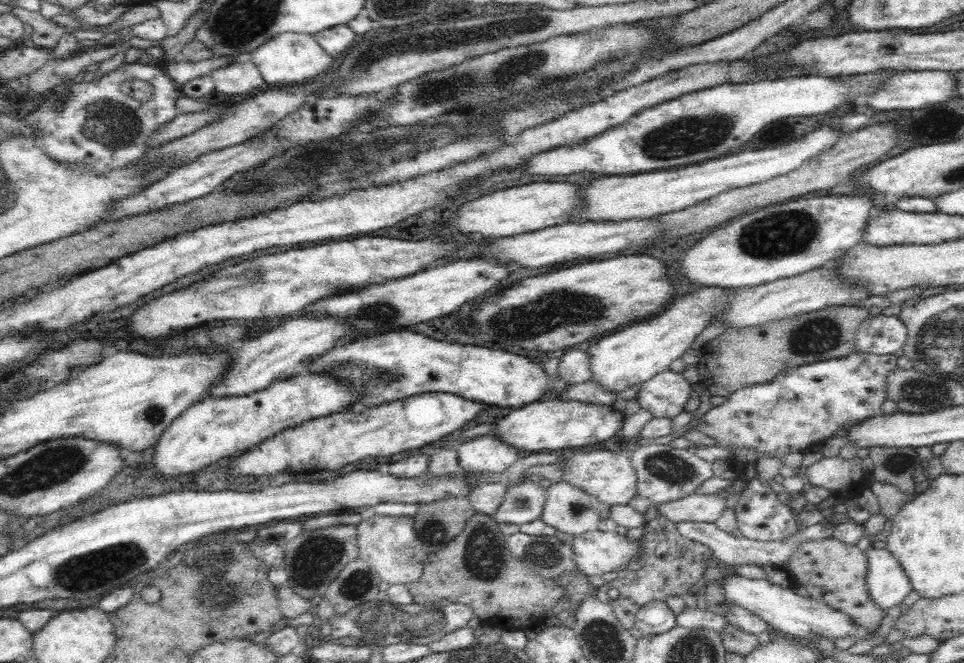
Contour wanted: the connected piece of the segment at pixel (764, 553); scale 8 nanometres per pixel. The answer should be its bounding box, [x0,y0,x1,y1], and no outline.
[675,512,851,568]

